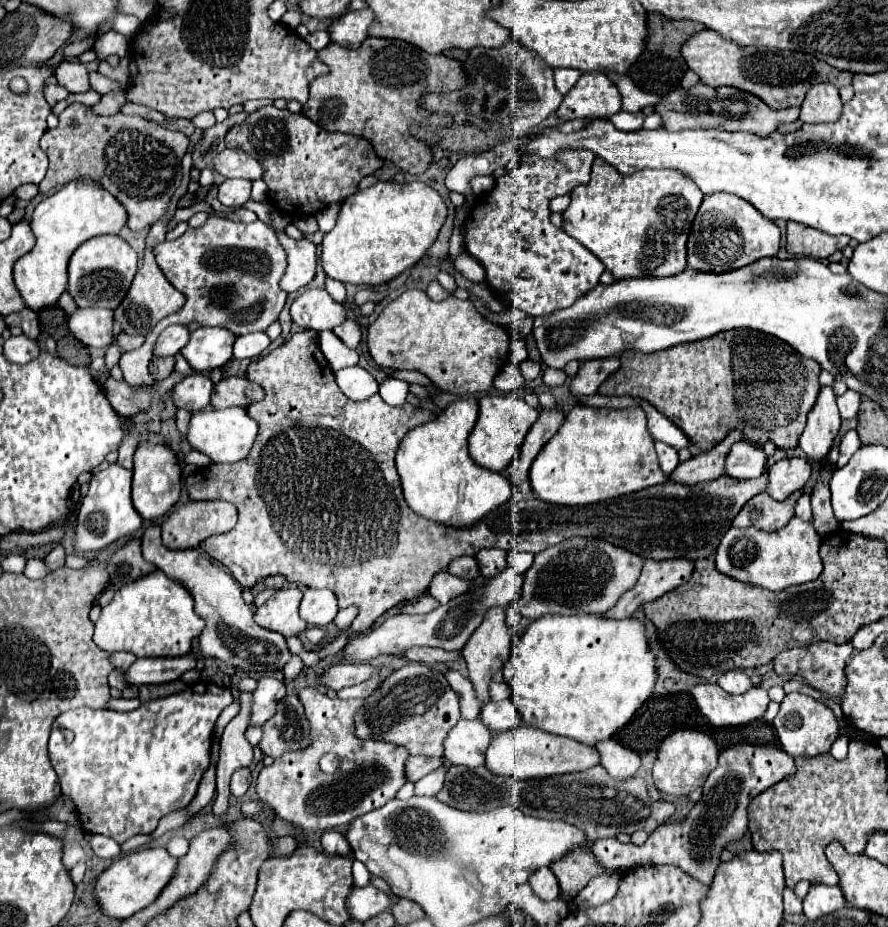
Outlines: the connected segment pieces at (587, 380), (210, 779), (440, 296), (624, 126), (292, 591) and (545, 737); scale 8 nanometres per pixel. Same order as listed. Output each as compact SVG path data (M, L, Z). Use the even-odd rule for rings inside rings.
M607 357L603 361L587 361L581 363L579 373L571 381L571 395L573 397L583 397L583 395L597 395L601 383L615 371L619 369L619 359L617 357Z
M211 765L211 767L205 771L205 775L203 775L203 781L201 781L201 785L199 785L199 791L197 791L195 799L193 799L191 805L189 805L191 813L197 813L197 811L203 809L205 805L209 805L211 799L213 799L213 795L215 795L215 767Z
M431 281L429 287L427 287L427 295L433 299L433 301L443 301L449 297L449 293L437 283L437 281Z
M619 111L615 115L609 117L609 121L621 129L621 131L637 131L643 127L643 121L645 121L645 113L643 111L637 111L637 113L627 113L627 111Z
M283 587L267 599L255 611L255 623L271 631L281 633L285 639L295 637L307 629L307 623L299 617L297 607L303 593L299 587Z
M517 725L515 729L495 735L487 753L485 753L485 765L493 775L511 775L517 779L537 779L537 777L551 777L561 773L573 773L573 771L585 771L599 763L597 749L587 749L583 743L559 737L553 733L543 733L541 729L531 729L525 725Z

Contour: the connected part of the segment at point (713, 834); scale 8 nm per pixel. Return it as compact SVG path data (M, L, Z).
M749 743L725 747L719 755L717 767L707 775L703 783L703 797L693 805L683 821L663 823L649 835L643 845L623 845L617 839L599 839L593 843L593 855L603 867L609 869L675 865L709 887L721 863L721 853L727 849L729 843L741 841L747 833L749 801L777 781L791 777L791 773L795 773L795 761L787 757L787 753L783 753L779 747Z

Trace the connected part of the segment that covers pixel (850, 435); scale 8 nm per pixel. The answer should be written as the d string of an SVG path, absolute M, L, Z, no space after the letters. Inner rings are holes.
M847 431L845 437L843 437L841 443L839 443L839 459L837 459L837 467L847 465L847 461L855 455L855 451L857 451L859 447L861 447L861 441L859 441L857 431Z

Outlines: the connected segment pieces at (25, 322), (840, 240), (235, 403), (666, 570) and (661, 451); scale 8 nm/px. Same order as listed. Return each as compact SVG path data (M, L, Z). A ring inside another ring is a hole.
M21 309L9 317L5 317L5 323L9 327L21 327L23 329L23 335L29 337L29 339L37 339L39 335L39 323L37 323L37 313L31 311L31 309Z
M795 221L787 223L787 245L785 247L793 257L805 255L805 257L815 257L815 259L827 259L837 249L843 249L847 243L849 243L847 235L831 237L823 231L805 227Z
M225 377L215 385L211 405L217 409L225 407L243 407L257 403L263 399L263 387L259 383L249 381L247 377Z
M645 559L645 565L643 565L641 577L639 577L635 589L623 593L623 597L617 601L617 605L613 609L609 609L603 617L605 619L627 619L643 603L655 601L663 593L683 585L683 581L689 581L691 573L693 573L691 561L683 561L683 559L651 561L651 559Z
M655 443L655 449L657 449L657 455L659 455L659 463L661 463L661 469L663 469L663 473L671 473L677 465L679 465L679 455L677 455L677 451L673 449L673 447L669 447L669 445L665 445L665 443Z

